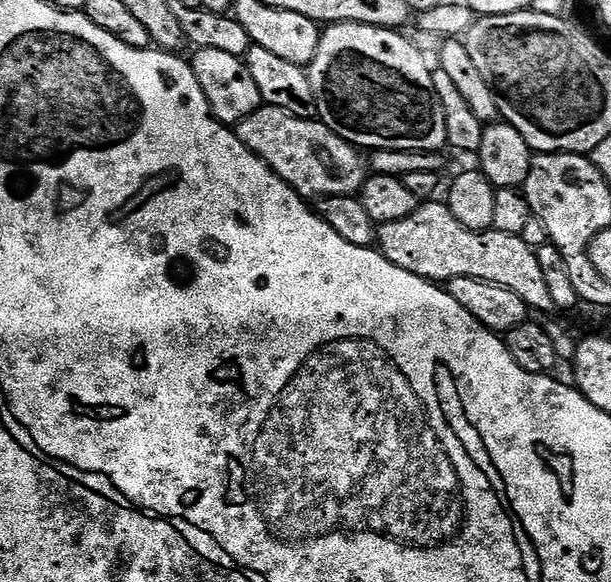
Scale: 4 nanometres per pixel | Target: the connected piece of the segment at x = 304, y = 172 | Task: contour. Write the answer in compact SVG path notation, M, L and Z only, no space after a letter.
M262 105L251 116L236 123L240 142L259 156L287 185L306 200L344 194L356 195L367 177L362 151L343 140L317 118L300 118L283 108Z

